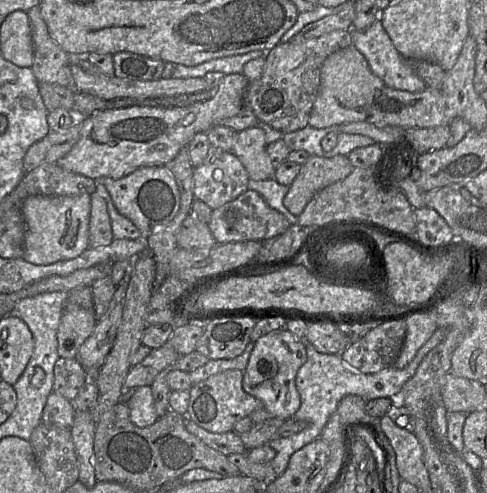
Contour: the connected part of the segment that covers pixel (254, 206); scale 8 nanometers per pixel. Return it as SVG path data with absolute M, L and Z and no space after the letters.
M247 189L233 201L214 209L208 227L217 243L263 241L284 233L291 224L256 191Z

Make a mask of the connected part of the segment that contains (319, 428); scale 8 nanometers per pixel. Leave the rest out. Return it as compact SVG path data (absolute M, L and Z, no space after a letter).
M437 327L437 329L434 331L433 335L430 337L430 339L417 351L415 357L412 359L412 361L405 367L405 368L402 368L402 369L397 369L397 368L394 368L393 366L391 367L387 367L377 373L373 373L373 374L366 374L366 373L363 373L361 371L359 371L358 369L352 367L351 365L349 365L346 361L344 361L341 357L341 354L324 354L324 353L320 353L318 352L314 346L306 339L306 334L305 334L305 339L300 339L304 342L305 344L305 347L306 347L306 352L307 352L307 360L306 362L300 367L300 369L298 370L297 372L297 375L296 375L296 379L295 379L295 383L296 383L296 388L300 394L300 398L301 398L301 404L300 404L300 408L298 409L298 411L294 414L293 418L296 419L296 420L304 420L308 423L307 427L304 428L302 431L296 433L296 434L293 434L291 436L288 436L288 437L282 437L282 438L277 438L275 440L272 440L270 442L268 442L267 444L269 444L269 446L271 446L275 451L276 451L276 455L274 457L274 459L270 462L271 463L271 466L274 470L274 474L276 477L279 477L281 474L283 474L283 472L286 470L288 464L289 464L289 460L291 458L291 456L296 452L298 451L299 449L301 449L302 447L304 447L305 445L311 443L312 441L316 440L317 438L321 437L321 433L325 427L325 425L327 424L328 420L330 419L330 417L332 416L332 414L336 411L337 407L338 407L338 404L339 402L347 395L357 395L357 396L360 396L361 398L363 398L364 400L366 401L370 401L370 400L373 400L373 399L377 399L377 398L389 398L391 400L393 400L394 402L398 402L400 401L400 394L401 394L401 391L402 391L402 387L404 386L404 384L414 376L414 374L416 373L416 370L418 368L418 366L420 365L420 363L422 362L423 358L433 349L435 348L437 345L439 345L445 338L446 336L446 330L444 328L440 328L440 327Z

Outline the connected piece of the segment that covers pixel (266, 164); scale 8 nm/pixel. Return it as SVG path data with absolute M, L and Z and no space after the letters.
M258 127L238 132L232 153L243 164L249 179L262 181L273 179L275 168L266 153L265 133Z

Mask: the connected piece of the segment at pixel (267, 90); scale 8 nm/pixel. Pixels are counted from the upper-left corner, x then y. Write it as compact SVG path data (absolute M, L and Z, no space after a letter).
M335 30L302 42L289 40L277 44L266 52L265 65L261 76L257 80L249 82L243 99L244 107L249 108L259 121L280 132L290 133L305 128L308 125L311 109L319 89L320 70L323 61L330 54L352 44L349 30Z

